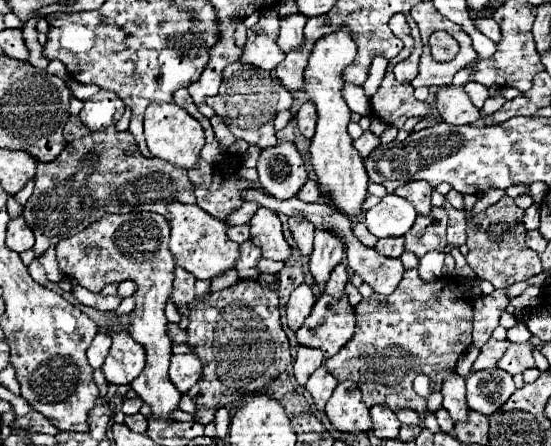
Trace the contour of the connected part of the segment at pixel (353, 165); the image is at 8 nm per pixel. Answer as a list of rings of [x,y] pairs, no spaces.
[[[340,28],[338,32],[322,36],[308,58],[308,66],[304,70],[304,90],[310,96],[310,100],[316,106],[318,112],[318,124],[316,124],[316,134],[310,144],[310,156],[312,156],[312,166],[318,176],[318,186],[320,192],[326,192],[332,196],[334,204],[338,206],[340,212],[348,216],[360,214],[360,206],[366,198],[366,188],[368,188],[368,174],[362,162],[362,156],[358,150],[352,146],[352,138],[348,136],[348,124],[350,124],[350,108],[346,100],[342,98],[342,88],[344,88],[344,78],[342,72],[348,64],[352,64],[356,56],[356,44],[350,34],[350,28]]]

